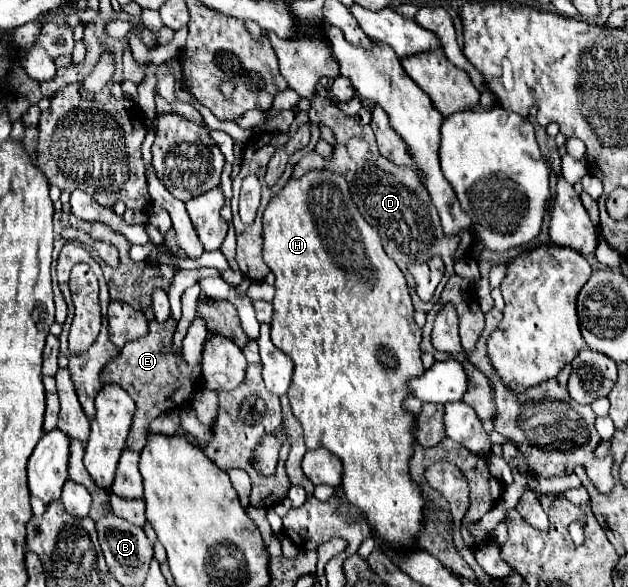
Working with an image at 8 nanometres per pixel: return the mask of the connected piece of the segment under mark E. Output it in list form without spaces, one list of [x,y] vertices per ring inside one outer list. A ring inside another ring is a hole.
[[[171,317],[165,323],[159,323],[157,319],[153,319],[149,323],[149,333],[141,339],[129,341],[121,349],[121,355],[113,359],[103,369],[103,375],[101,375],[103,383],[119,383],[125,391],[129,391],[129,395],[133,397],[137,405],[131,433],[127,439],[127,447],[135,453],[141,453],[141,449],[145,447],[145,441],[147,441],[145,435],[147,435],[149,423],[161,413],[169,409],[177,409],[181,403],[191,401],[193,391],[201,383],[201,363],[195,367],[189,367],[185,359],[181,359],[181,353],[177,353],[177,349],[173,347],[175,329],[177,329],[177,323]],[[173,397],[177,401],[173,401]]]

